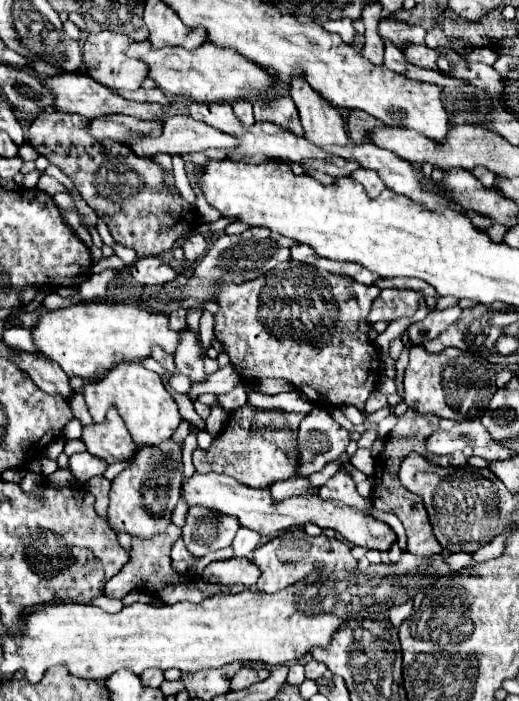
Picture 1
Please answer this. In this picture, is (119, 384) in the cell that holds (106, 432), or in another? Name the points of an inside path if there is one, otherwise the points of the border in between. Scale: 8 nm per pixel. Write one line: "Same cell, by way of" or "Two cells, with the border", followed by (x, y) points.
Two cells, with the border (94, 423), (101, 424), (106, 419), (106, 414), (109, 411), (118, 411), (130, 431), (132, 440), (139, 447)

